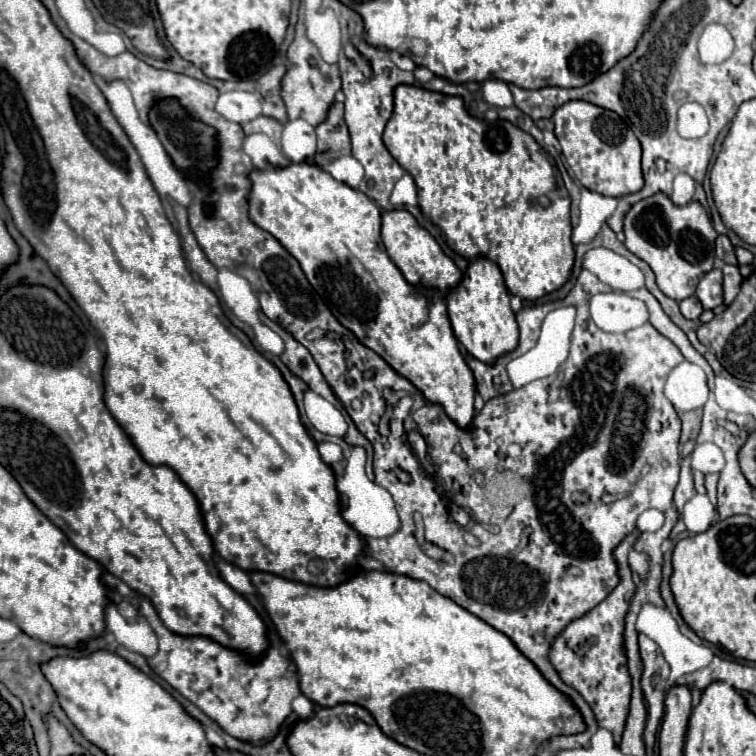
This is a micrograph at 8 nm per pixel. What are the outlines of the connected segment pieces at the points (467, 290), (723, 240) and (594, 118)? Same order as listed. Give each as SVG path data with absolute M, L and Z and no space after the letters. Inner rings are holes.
M481 257L469 263L459 287L447 295L447 311L457 341L471 357L483 361L485 365L495 365L501 355L517 349L519 327L509 305L509 291L503 283L501 269L493 261Z
M719 235L717 241L715 241L715 251L717 251L717 257L723 261L723 263L733 263L737 265L737 259L735 259L735 253L733 253L733 245L731 241L727 239L727 235Z
M569 101L553 113L553 123L565 163L583 187L607 197L623 197L643 189L641 145L617 113L587 101Z

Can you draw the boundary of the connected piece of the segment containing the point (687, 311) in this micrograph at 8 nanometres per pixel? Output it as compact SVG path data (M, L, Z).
M689 297L689 299L681 301L679 307L681 307L683 317L685 317L685 319L691 319L691 321L699 319L699 315L703 313L703 307L699 305L699 299L697 299L697 297Z

